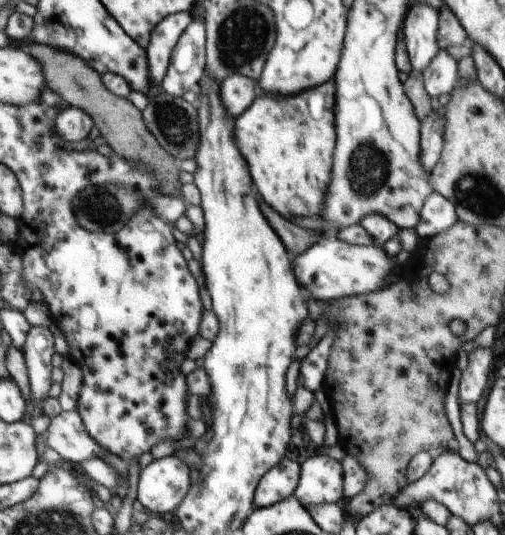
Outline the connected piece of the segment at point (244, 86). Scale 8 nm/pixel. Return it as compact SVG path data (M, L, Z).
M237 73L220 82L219 96L232 120L235 116L243 114L249 108L249 104L253 104L255 94L259 92L257 84L258 81Z

